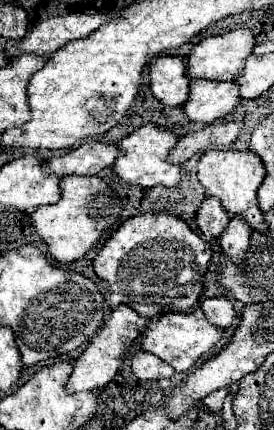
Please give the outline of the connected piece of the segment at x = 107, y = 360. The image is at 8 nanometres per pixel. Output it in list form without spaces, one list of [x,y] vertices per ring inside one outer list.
[[[118,306],[110,320],[104,324],[104,328],[92,338],[92,342],[88,344],[88,348],[76,358],[74,362],[74,370],[68,378],[68,390],[96,390],[96,388],[104,388],[120,370],[120,366],[124,364],[124,354],[128,352],[128,342],[134,342],[148,326],[148,320],[140,318],[130,306]]]

